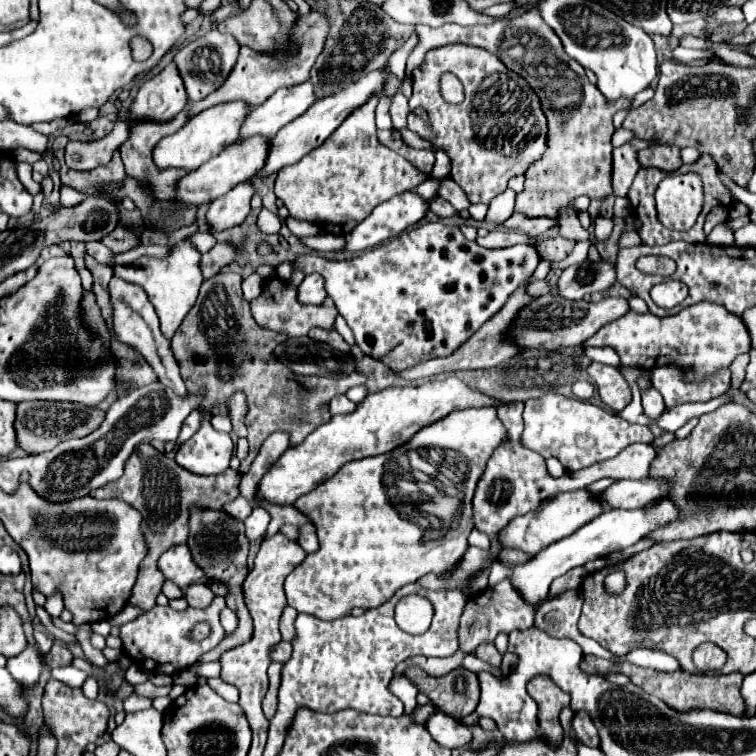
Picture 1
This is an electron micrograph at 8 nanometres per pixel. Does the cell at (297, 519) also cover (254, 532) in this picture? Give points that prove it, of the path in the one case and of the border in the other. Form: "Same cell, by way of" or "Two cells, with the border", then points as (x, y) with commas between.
Two cells, with the border (259, 503), (270, 514), (270, 525), (268, 525), (265, 537)

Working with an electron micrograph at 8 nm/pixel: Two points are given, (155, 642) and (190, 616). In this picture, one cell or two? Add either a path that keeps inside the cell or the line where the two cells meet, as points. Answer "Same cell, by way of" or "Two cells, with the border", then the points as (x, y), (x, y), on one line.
Same cell, by way of (168, 628)

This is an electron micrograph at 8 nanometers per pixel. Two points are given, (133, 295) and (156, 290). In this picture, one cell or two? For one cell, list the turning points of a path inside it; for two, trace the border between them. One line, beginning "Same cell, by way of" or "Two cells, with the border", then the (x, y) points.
Two cells, with the border (114, 277), (143, 288), (147, 293), (149, 302), (154, 306), (155, 312), (159, 317), (160, 329), (164, 339), (170, 341)

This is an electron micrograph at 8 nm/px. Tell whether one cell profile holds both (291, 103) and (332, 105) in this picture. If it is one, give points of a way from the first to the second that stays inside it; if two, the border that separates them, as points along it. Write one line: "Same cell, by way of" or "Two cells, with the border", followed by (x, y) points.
Two cells, with the border (270, 139), (274, 138), (277, 132), (280, 132), (281, 128), (284, 128), (289, 122), (302, 116), (316, 101)

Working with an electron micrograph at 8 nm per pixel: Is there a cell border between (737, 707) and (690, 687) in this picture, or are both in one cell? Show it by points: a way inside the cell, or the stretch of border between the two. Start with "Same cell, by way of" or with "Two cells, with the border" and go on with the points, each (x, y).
Same cell, by way of (714, 698)

